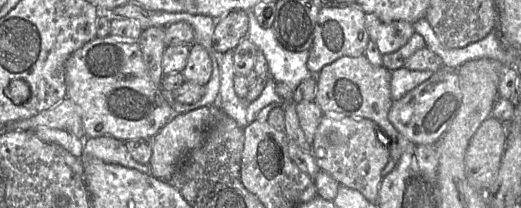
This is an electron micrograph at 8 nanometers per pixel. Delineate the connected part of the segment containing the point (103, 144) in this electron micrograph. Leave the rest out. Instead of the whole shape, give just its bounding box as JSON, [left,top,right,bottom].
[81,136,151,174]

